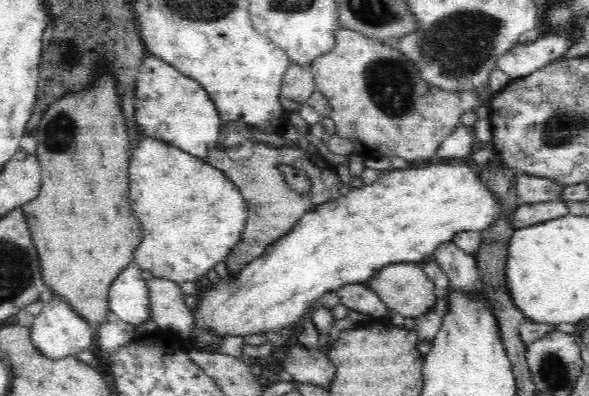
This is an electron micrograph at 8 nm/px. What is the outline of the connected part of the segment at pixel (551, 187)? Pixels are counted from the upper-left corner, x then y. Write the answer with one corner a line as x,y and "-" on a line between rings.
518,172
515,178
515,192
524,203
562,200
563,188
563,185
550,180
549,177
535,177

